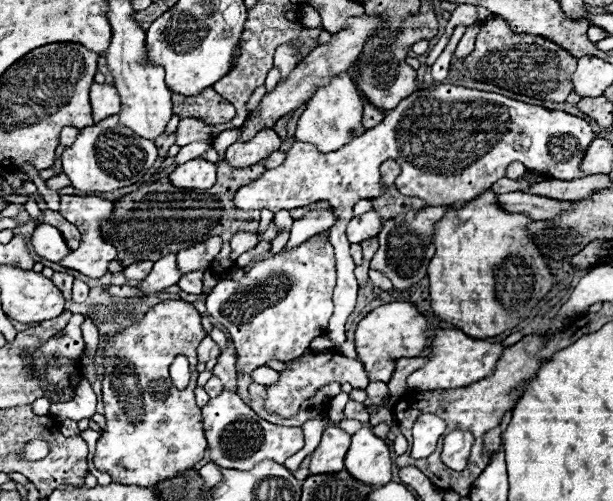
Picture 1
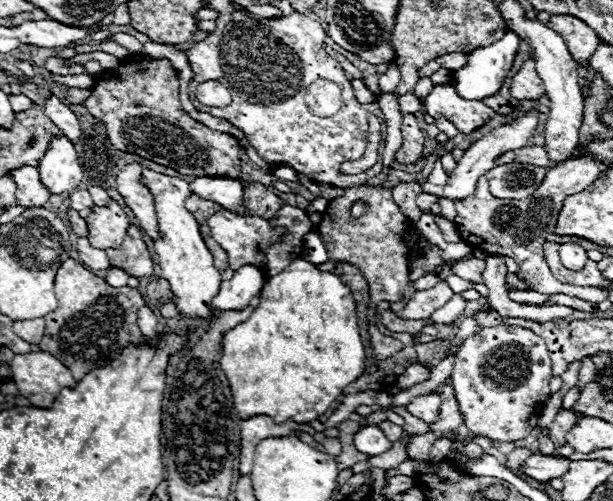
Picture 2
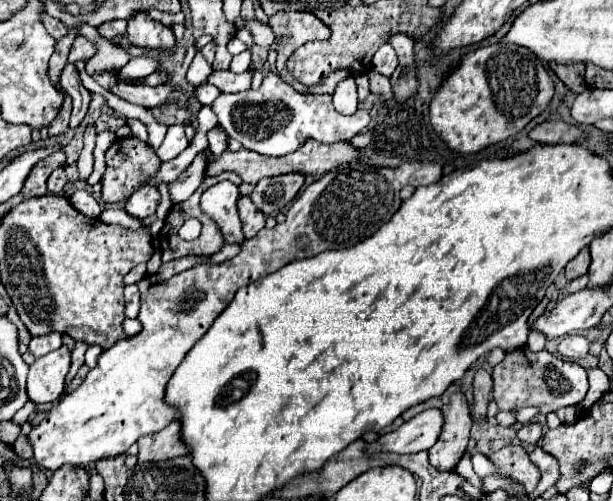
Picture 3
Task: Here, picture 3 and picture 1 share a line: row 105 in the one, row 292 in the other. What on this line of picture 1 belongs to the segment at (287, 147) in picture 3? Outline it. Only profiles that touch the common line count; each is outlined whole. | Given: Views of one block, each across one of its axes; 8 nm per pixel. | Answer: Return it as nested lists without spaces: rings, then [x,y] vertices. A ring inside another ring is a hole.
[[[310,238],[284,254],[256,260],[238,282],[220,280],[208,300],[208,314],[228,328],[236,352],[242,358],[244,372],[266,366],[268,360],[294,360],[310,346],[316,336],[326,332],[334,312],[332,292],[336,286],[336,260],[328,240]],[[298,250],[304,258],[298,258]],[[244,322],[244,324],[238,324]]]

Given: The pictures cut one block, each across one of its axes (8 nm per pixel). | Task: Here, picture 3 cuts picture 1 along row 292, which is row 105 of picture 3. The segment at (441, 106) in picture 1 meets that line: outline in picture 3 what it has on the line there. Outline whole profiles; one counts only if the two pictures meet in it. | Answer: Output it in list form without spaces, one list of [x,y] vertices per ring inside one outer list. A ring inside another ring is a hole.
[[[348,76],[344,78],[338,86],[336,86],[336,92],[334,92],[334,108],[340,112],[340,114],[354,114],[358,108],[358,96],[356,96],[356,84],[354,84],[354,78]]]

